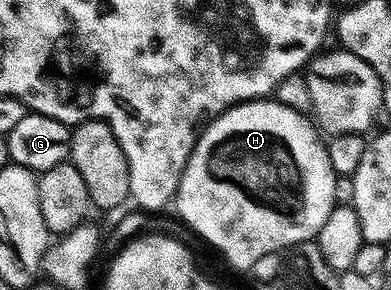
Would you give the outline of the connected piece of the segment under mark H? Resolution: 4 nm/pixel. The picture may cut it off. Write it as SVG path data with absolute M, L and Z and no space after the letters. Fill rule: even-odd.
M256 99L253 101L240 101L238 105L232 105L231 108L226 109L226 111L223 112L221 116L215 118L215 120L207 122L205 128L202 130L202 132L200 132L199 138L197 138L197 140L195 141L193 151L191 152L191 154L189 155L189 159L187 160L187 166L185 167L185 171L183 172L183 174L181 175L181 179L179 180L179 191L175 195L173 209L176 209L176 211L179 212L180 219L183 220L184 223L187 224L188 227L196 233L197 236L204 237L204 239L207 240L213 248L219 249L220 255L223 256L224 259L227 260L233 268L247 269L247 271L254 270L257 259L261 259L261 255L280 253L282 249L288 249L288 247L290 247L291 245L296 245L297 243L301 243L302 241L310 241L312 239L318 238L319 232L321 231L321 226L325 224L325 219L329 219L329 211L333 211L335 209L336 202L334 199L334 181L336 178L336 173L333 169L333 165L330 163L327 145L324 144L323 141L322 143L319 142L319 137L321 138L321 133L316 126L316 122L312 120L312 118L306 113L298 113L297 111L293 111L291 107L285 107L284 105L282 105L281 102L274 99Z

